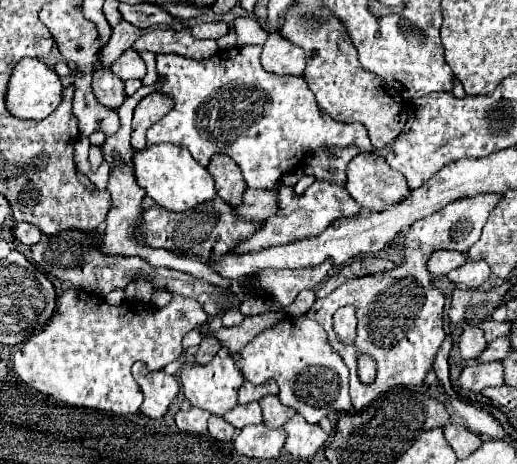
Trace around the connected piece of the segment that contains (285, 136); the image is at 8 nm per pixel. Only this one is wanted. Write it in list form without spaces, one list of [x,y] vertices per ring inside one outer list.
[[[261,45],[223,49],[213,57],[209,57],[207,61],[193,61],[181,55],[157,55],[157,71],[165,79],[163,93],[175,97],[175,107],[161,121],[151,125],[151,129],[147,131],[147,141],[149,143],[169,141],[173,145],[185,147],[201,165],[207,165],[211,155],[225,153],[235,163],[239,163],[247,187],[255,189],[273,187],[281,179],[281,175],[293,171],[293,167],[303,167],[309,153],[317,149],[325,147],[343,149],[355,145],[359,153],[375,151],[361,123],[333,121],[317,107],[315,95],[305,83],[305,77],[287,75],[285,79],[281,79],[279,75],[269,75],[269,71],[265,73],[265,69],[261,67],[259,55],[261,55]]]

